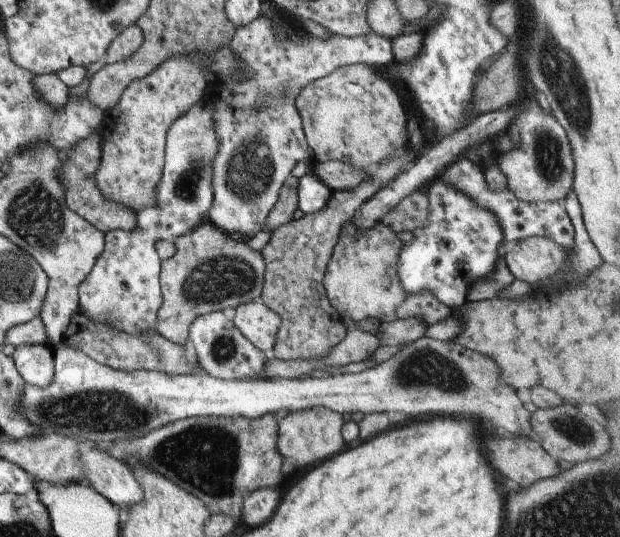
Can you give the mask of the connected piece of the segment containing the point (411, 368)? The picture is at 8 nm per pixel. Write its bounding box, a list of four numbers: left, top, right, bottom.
[21,336,531,444]

